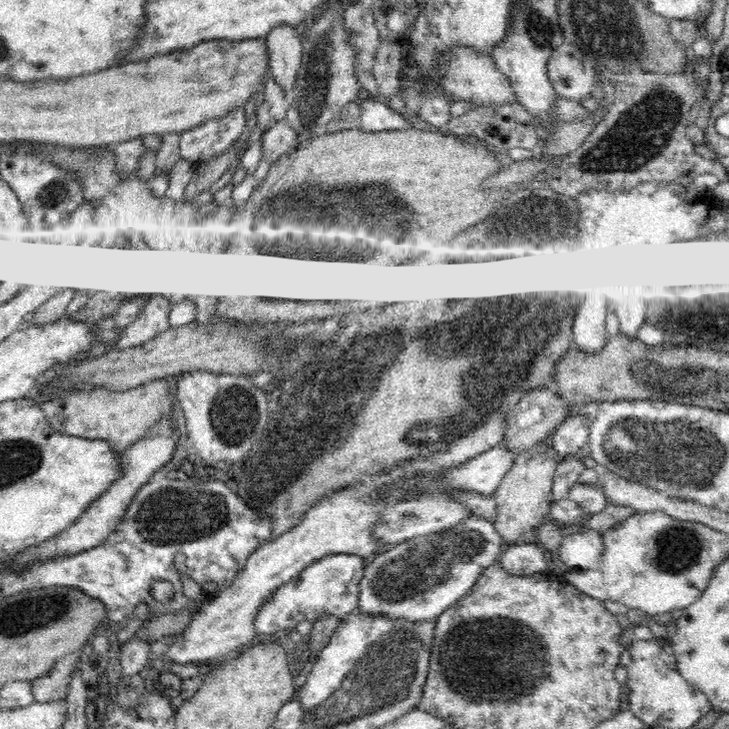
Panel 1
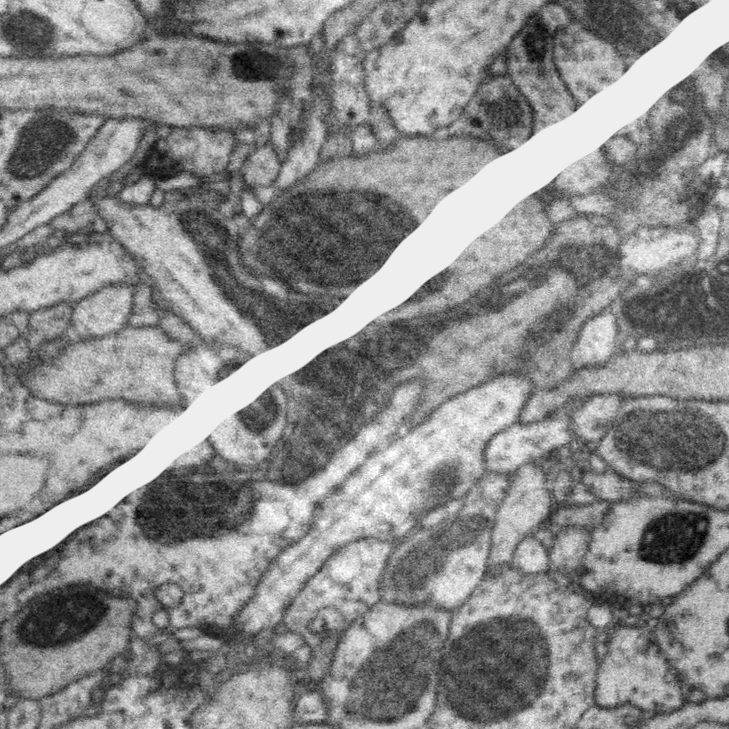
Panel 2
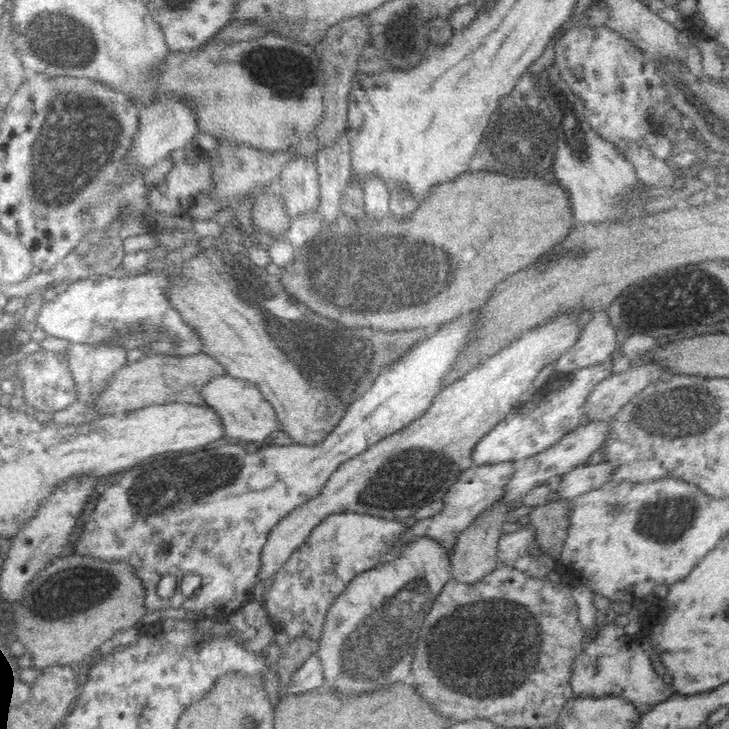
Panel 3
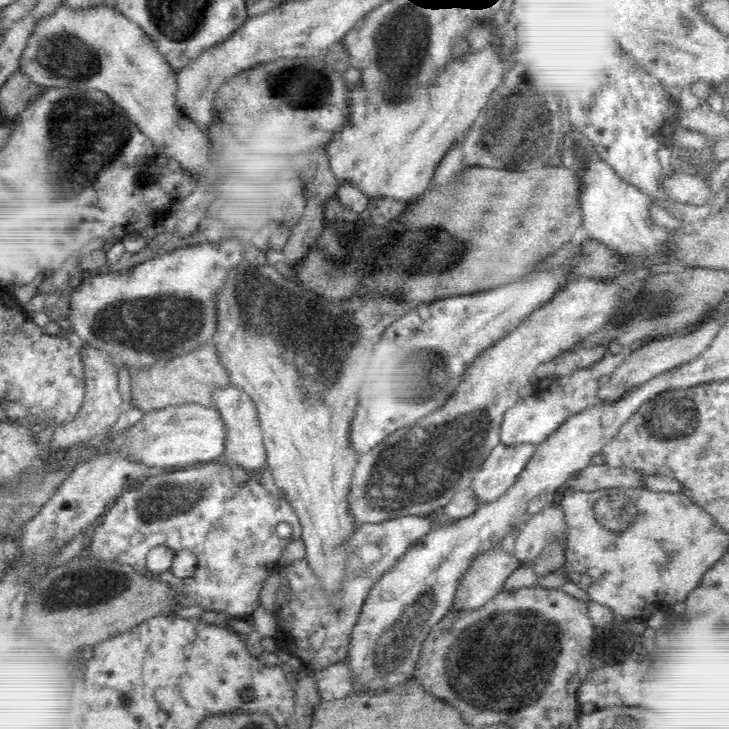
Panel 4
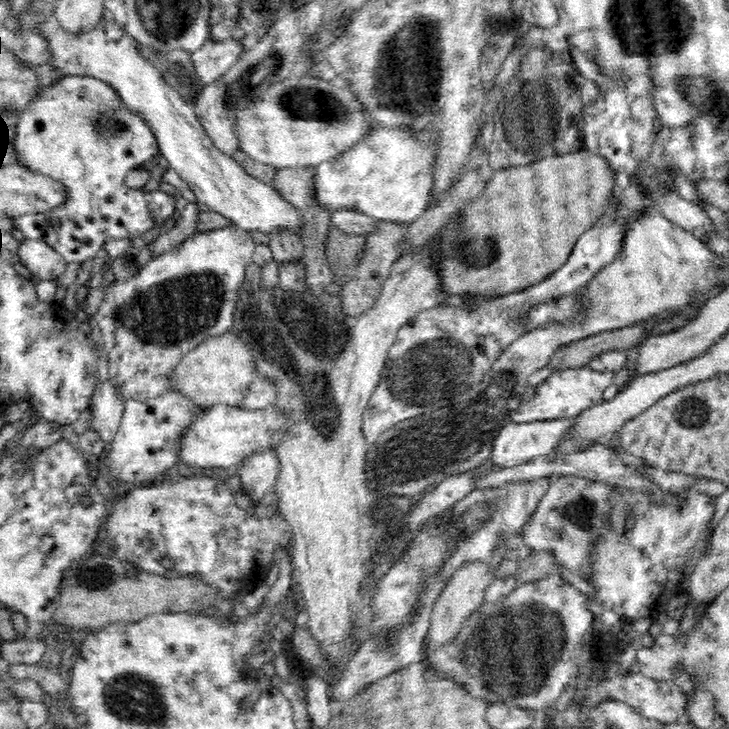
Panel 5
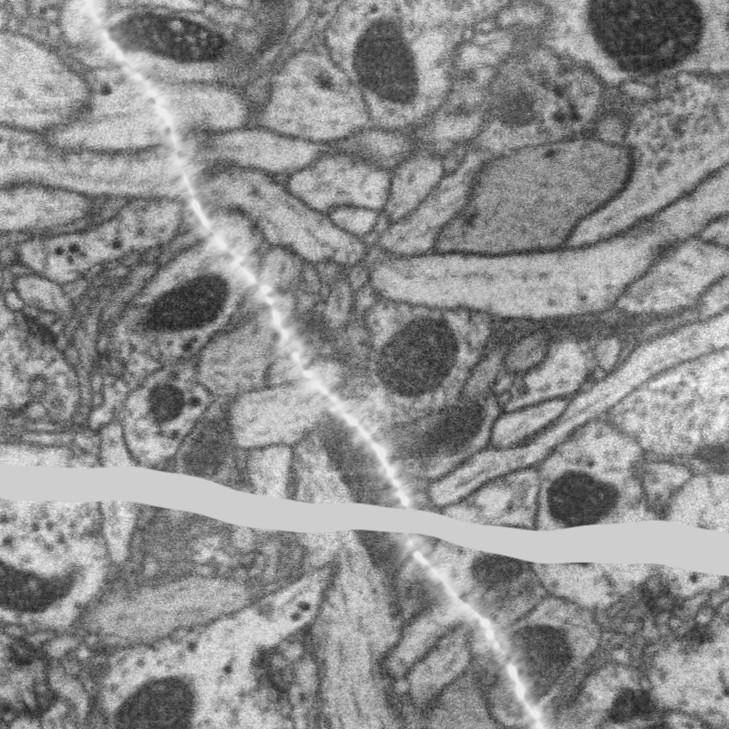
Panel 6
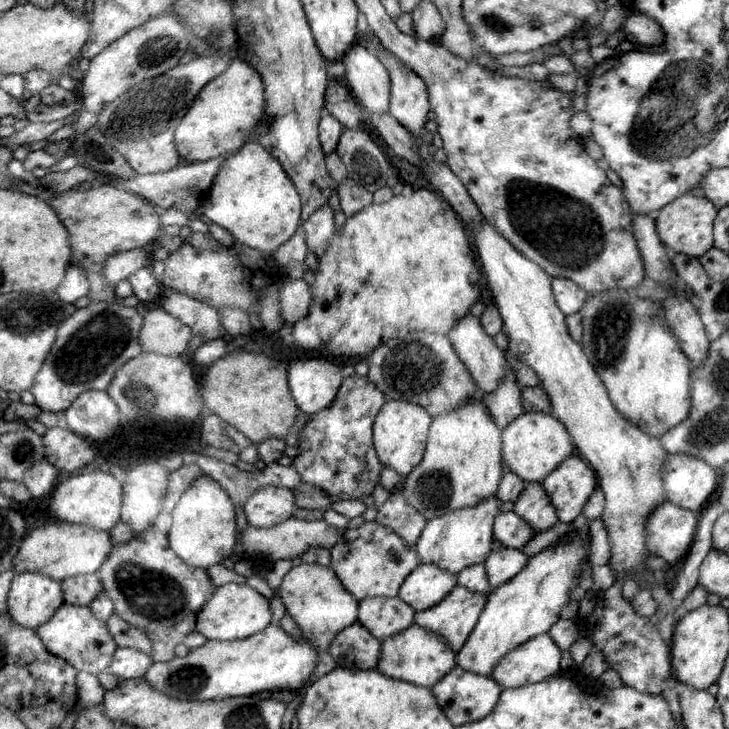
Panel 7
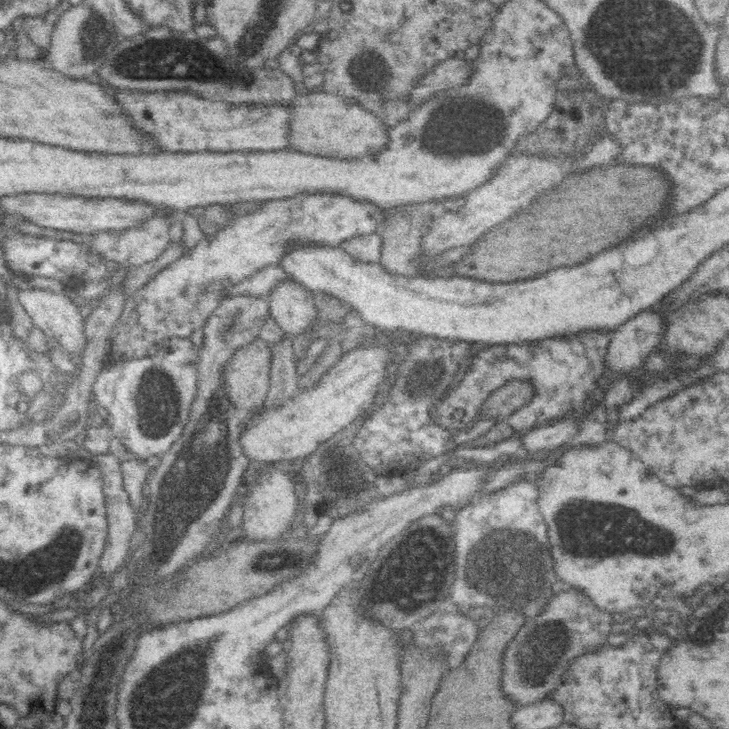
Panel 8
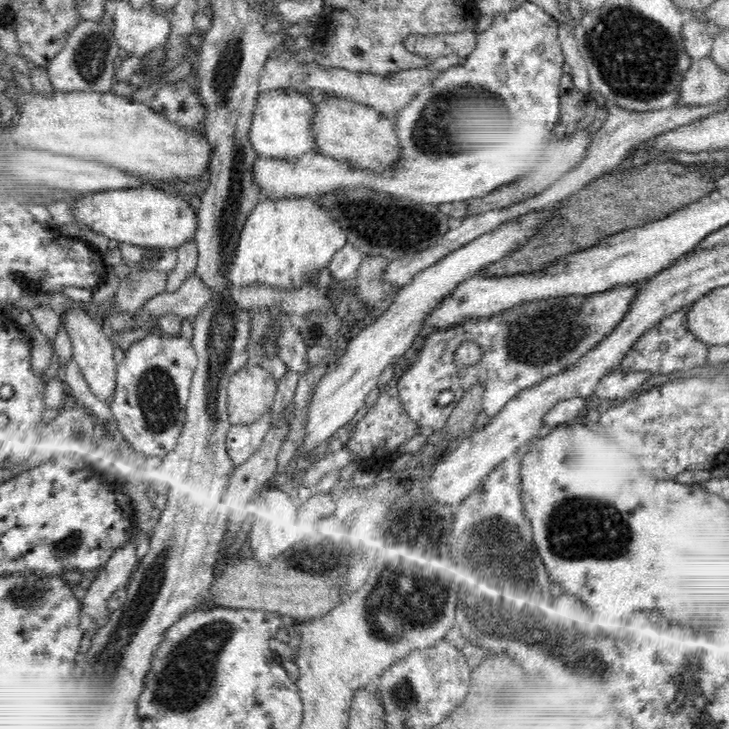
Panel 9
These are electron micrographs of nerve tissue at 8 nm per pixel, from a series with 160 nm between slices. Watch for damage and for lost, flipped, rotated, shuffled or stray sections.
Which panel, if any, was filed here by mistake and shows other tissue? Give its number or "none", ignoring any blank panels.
7

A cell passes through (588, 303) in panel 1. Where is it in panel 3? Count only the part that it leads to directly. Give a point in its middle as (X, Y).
(595, 346)

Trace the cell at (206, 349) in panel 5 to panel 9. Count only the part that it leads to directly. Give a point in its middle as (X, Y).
(250, 391)

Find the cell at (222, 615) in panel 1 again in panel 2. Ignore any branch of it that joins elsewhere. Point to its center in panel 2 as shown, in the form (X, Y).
(442, 459)

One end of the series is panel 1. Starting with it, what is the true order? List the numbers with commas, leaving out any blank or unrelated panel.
1, 2, 3, 4, 5, 6, 8, 9

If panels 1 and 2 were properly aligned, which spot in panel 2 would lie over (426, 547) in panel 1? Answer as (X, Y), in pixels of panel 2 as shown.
(434, 538)

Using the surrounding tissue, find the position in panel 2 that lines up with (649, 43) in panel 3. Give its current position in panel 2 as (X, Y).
(638, 27)

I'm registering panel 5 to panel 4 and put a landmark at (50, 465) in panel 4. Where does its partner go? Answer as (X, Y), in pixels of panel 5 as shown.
(48, 455)

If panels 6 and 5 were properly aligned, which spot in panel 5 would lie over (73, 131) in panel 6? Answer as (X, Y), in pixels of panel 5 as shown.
(71, 131)

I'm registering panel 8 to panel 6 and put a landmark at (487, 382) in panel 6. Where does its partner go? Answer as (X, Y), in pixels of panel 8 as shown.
(489, 405)

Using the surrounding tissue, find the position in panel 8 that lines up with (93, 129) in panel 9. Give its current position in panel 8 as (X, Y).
(88, 125)

